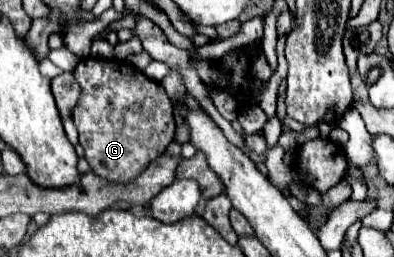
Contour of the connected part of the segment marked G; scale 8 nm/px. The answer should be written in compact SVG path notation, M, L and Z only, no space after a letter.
M81 59L79 61L79 65L75 67L75 71L73 71L73 75L75 75L75 79L77 79L77 83L81 85L81 97L79 97L79 103L77 103L77 107L73 109L73 123L75 123L75 127L77 127L77 131L79 131L79 143L81 143L81 147L85 149L85 159L87 159L87 163L91 165L91 171L97 175L97 177L101 177L101 179L107 179L107 181L111 181L111 183L131 183L131 181L135 181L137 177L139 177L139 173L141 171L145 171L147 169L147 165L153 161L153 159L157 159L161 153L165 153L165 149L167 149L167 145L173 141L173 133L175 133L175 121L173 121L173 105L171 105L171 101L169 101L169 97L167 97L167 93L165 93L165 89L161 87L161 83L157 83L157 81L153 81L153 79L149 79L145 73L141 73L141 71L133 71L133 67L129 67L125 61L123 61L123 73L119 73L119 75L123 75L123 79L119 79L119 83L115 81L115 83L109 83L111 81L111 77L115 77L117 73L109 73L109 69L107 71L101 71L99 67L93 67L93 63L99 63L99 61L93 61L93 59Z

